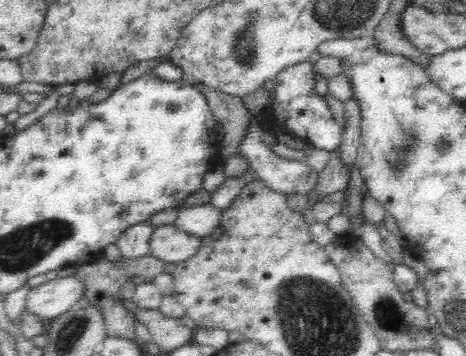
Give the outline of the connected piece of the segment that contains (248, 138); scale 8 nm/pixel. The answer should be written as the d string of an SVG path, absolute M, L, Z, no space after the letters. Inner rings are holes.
M260 117L249 120L249 128L247 128L241 144L237 146L237 154L235 155L241 155L243 161L247 161L249 167L257 173L257 178L263 180L271 189L281 192L285 196L299 194L305 197L311 197L312 192L318 186L317 172L313 172L306 161L286 160L285 157L279 157L271 151L261 139L265 128L266 123L263 123Z

